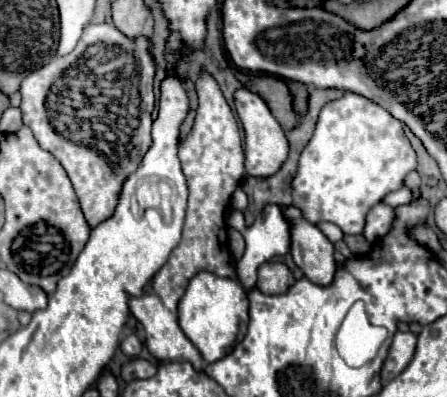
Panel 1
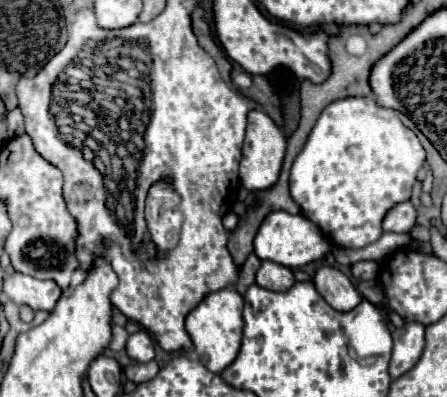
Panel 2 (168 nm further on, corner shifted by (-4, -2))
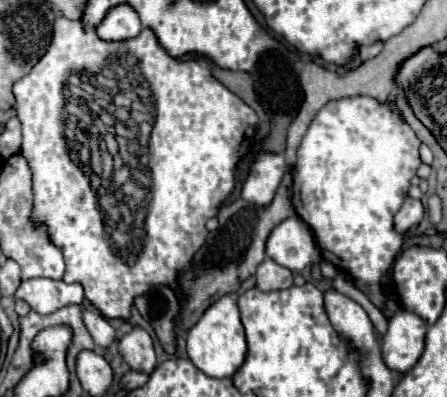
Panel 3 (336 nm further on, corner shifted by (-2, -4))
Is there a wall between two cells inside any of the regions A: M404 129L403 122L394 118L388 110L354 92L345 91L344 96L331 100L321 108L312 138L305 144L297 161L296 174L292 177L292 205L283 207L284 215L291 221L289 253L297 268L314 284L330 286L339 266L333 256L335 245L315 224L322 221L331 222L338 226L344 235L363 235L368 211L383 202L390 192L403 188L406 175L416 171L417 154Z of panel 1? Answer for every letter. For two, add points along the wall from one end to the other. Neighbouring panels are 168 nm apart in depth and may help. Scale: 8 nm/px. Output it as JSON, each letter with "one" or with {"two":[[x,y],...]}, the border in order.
{"A":{"two":[[291,205],[305,219],[314,224]]}}

